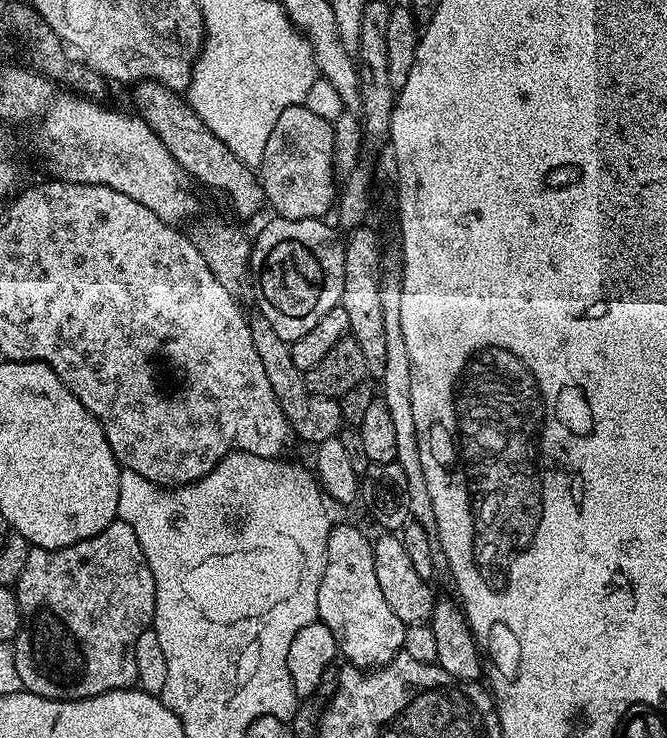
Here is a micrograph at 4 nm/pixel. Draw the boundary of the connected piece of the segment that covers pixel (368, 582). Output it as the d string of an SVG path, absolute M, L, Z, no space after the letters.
M333 523L326 546L326 566L322 586L318 586L319 623L330 626L336 647L349 665L368 670L388 664L404 646L404 629L398 614L386 606L386 597L378 587L378 574L374 574L373 541L364 537L360 528L352 524Z

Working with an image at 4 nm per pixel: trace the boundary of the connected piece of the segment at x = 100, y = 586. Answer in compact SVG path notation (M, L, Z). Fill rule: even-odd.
M120 519L113 520L106 530L96 536L86 538L77 544L65 548L37 548L29 547L26 566L22 566L22 574L16 579L14 585L16 601L20 607L21 617L26 621L26 630L17 634L12 653L18 666L18 676L24 683L23 691L33 692L42 698L51 700L88 700L103 692L117 692L119 688L132 688L137 683L135 668L135 642L143 631L150 628L152 615L156 609L156 583L154 574L150 574L150 566L142 554L142 546L138 542L138 534L126 522Z

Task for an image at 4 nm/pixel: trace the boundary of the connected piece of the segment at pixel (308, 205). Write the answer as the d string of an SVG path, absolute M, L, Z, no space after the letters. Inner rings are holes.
M304 103L290 106L290 110L282 110L266 142L266 154L262 154L258 169L267 207L272 207L279 219L311 220L327 217L331 208L333 211L338 196L337 185L332 185L333 127L333 121L320 118Z

